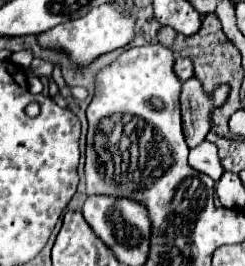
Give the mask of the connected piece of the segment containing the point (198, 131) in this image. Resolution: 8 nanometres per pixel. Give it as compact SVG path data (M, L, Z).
M191 77L183 83L181 89L181 115L183 115L183 135L189 147L197 147L205 141L209 133L209 113L215 107L215 101L227 99L229 87L219 87L213 97L207 97L201 89L201 83Z

